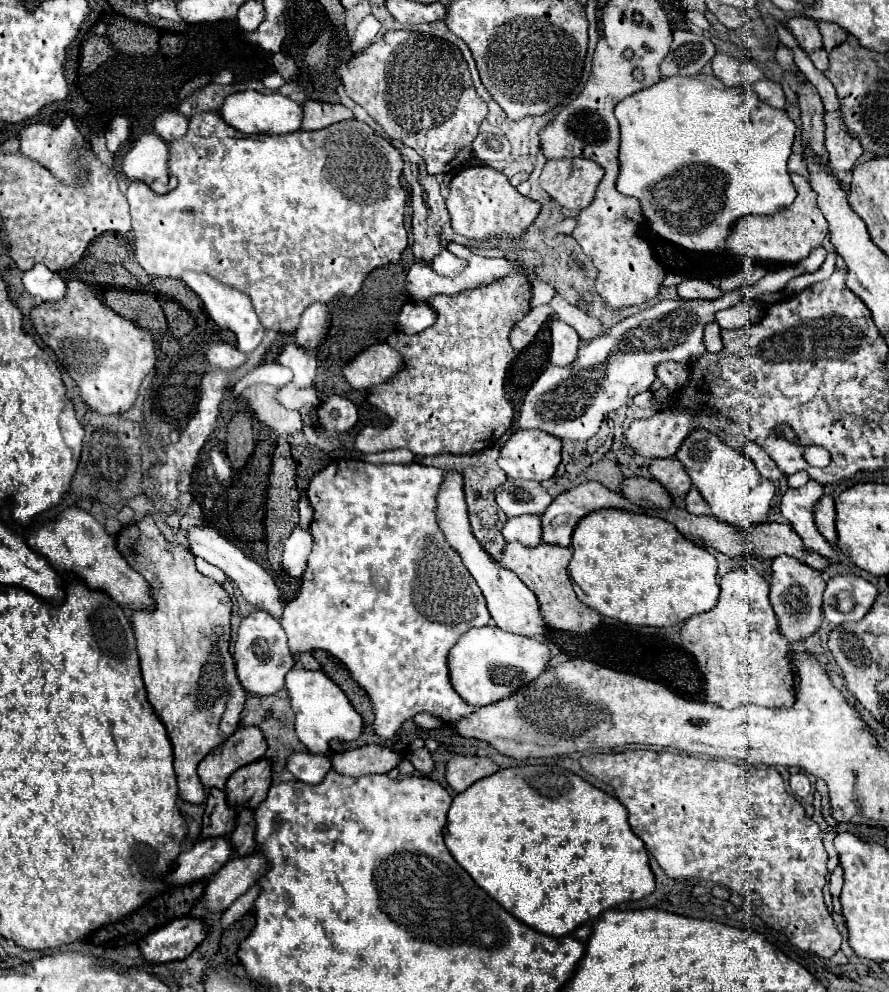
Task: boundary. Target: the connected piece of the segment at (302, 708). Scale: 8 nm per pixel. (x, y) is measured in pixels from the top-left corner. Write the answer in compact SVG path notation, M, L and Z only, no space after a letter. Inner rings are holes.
M292 668L288 672L288 676L286 676L286 690L288 690L288 696L290 696L292 710L296 714L296 734L300 738L300 742L306 746L308 752L312 752L312 754L328 754L328 742L332 738L356 740L360 736L360 732L362 732L362 718L352 708L352 704L344 696L344 692L340 688L336 688L336 684L322 670L314 670L312 672L312 670L304 670L304 668Z

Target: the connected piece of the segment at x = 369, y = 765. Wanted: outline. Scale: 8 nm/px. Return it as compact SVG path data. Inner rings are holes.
M362 746L342 754L334 754L332 770L344 776L366 776L366 774L386 774L400 762L400 756L384 746Z

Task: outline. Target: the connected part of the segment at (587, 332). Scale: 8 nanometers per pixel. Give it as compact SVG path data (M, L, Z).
M556 294L556 296L552 298L550 306L556 310L556 316L562 318L564 322L568 322L568 324L578 332L578 336L580 336L582 340L586 340L586 342L608 332L598 318L588 316L584 310L576 308L576 306L572 306L572 304L568 304L560 294Z

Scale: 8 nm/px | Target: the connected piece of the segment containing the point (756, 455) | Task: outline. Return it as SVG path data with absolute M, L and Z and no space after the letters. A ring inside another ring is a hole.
M746 444L744 446L744 452L754 460L758 472L768 478L768 480L780 480L782 478L782 472L780 468L776 466L776 462L758 446L758 444Z

